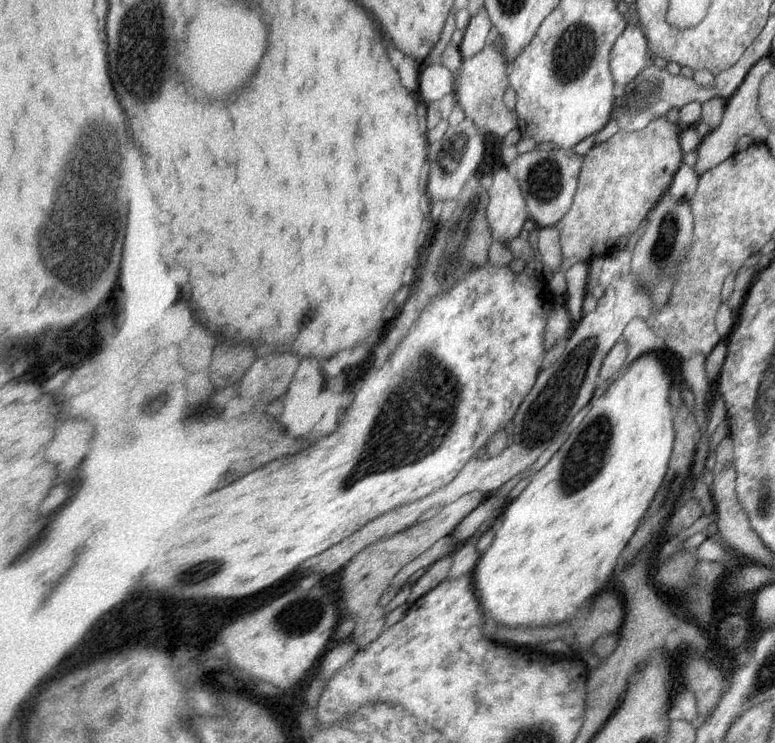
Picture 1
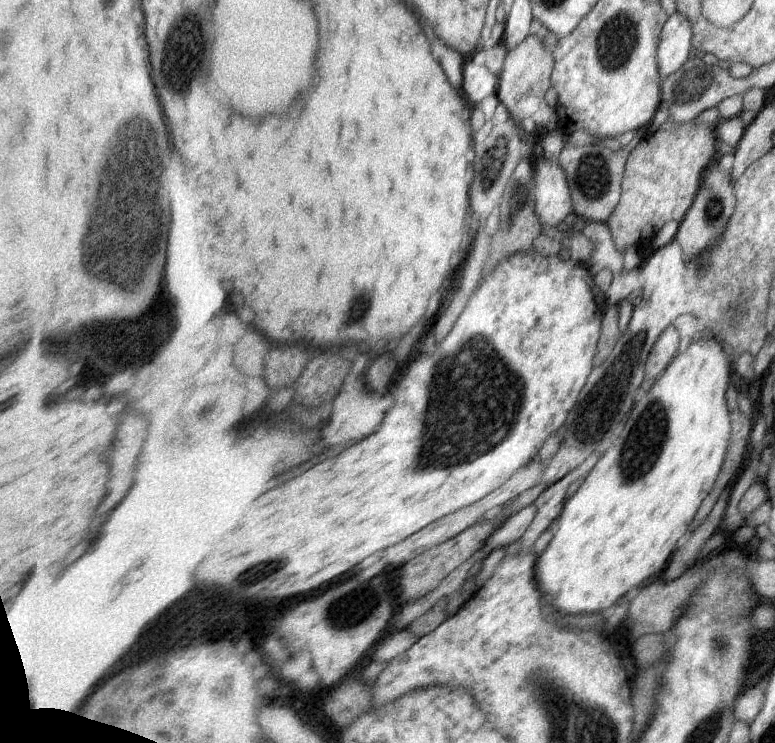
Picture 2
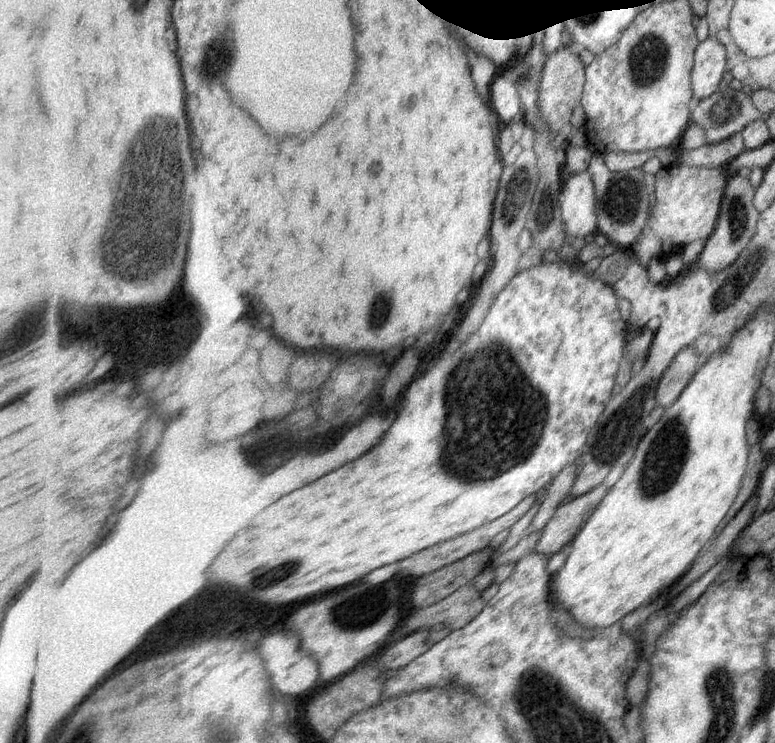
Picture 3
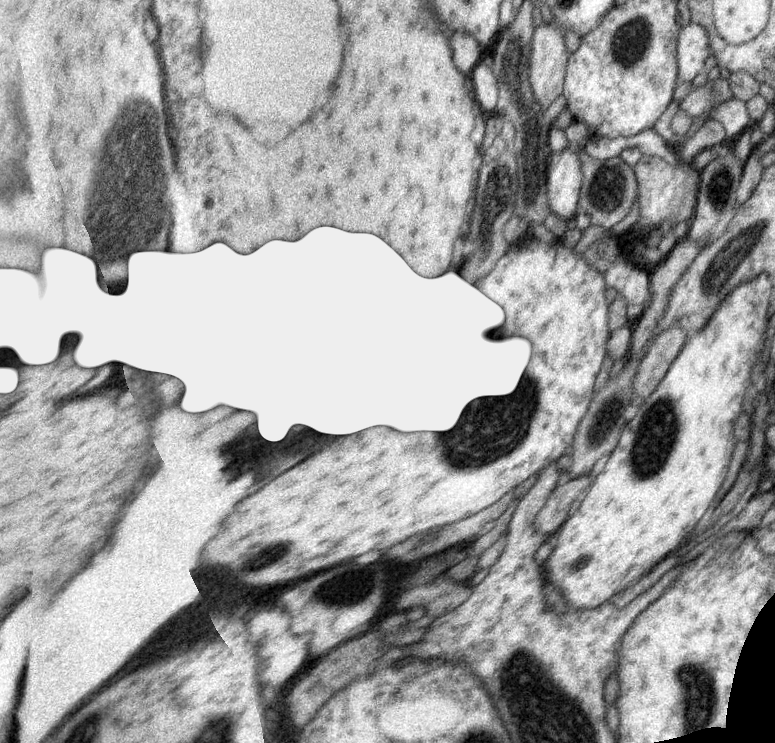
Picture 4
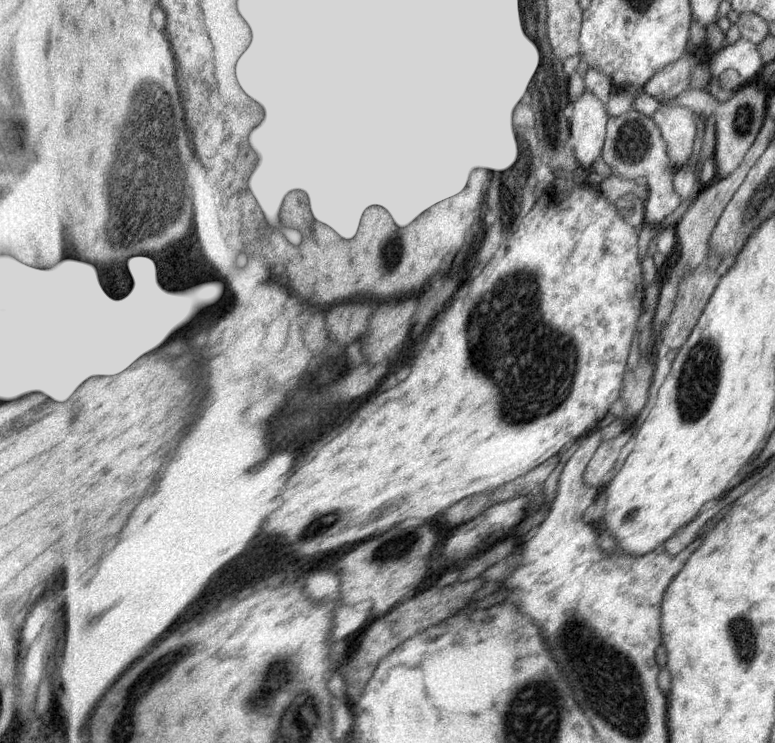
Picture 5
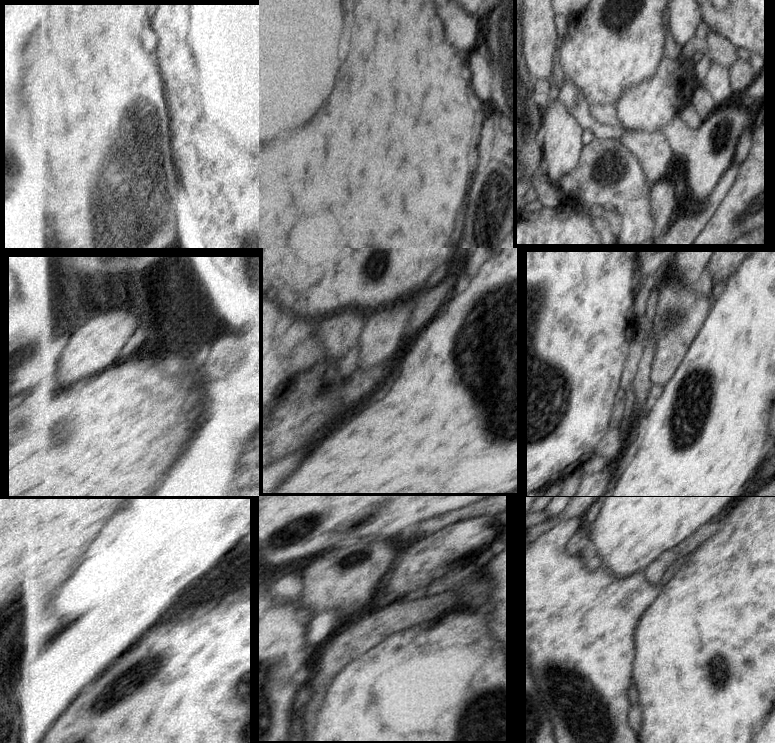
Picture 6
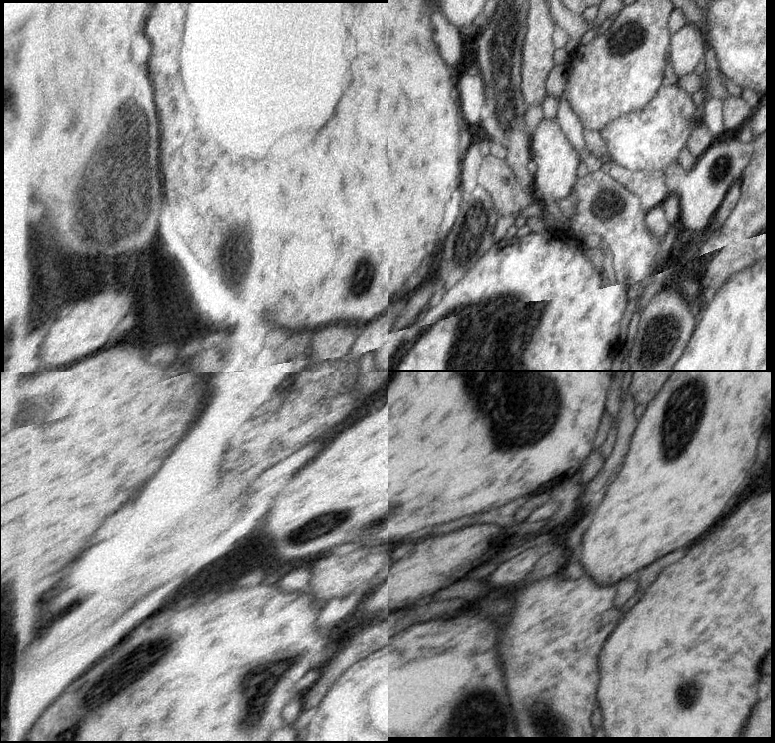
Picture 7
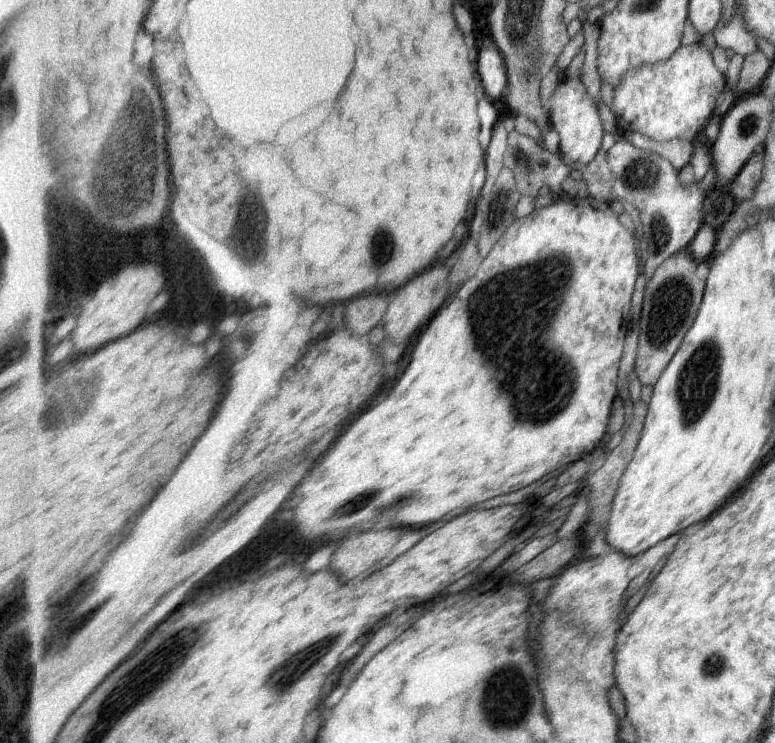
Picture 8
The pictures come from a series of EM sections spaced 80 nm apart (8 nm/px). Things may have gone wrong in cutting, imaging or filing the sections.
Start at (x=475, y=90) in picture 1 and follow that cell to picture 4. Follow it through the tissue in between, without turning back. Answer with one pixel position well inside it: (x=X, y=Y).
(x=550, y=58)

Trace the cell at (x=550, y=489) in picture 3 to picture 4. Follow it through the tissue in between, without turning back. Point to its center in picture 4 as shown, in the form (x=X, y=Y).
(x=550, y=678)

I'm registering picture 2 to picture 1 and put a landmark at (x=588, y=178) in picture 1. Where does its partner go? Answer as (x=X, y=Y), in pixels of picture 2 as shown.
(x=629, y=174)

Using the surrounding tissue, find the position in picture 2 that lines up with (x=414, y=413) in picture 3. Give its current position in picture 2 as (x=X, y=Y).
(x=402, y=397)

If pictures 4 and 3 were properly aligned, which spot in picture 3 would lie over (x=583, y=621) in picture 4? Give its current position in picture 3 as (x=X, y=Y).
(x=602, y=632)

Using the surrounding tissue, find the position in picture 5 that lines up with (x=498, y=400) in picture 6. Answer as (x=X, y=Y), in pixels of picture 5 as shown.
(x=520, y=375)

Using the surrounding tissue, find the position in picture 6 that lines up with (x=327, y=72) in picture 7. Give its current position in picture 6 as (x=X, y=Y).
(x=326, y=53)

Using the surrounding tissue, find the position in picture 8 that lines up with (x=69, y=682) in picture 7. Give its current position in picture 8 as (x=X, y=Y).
(x=88, y=689)

